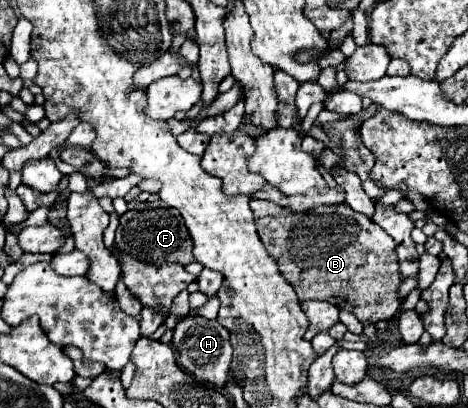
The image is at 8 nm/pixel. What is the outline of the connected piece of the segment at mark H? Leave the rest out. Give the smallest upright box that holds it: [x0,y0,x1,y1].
[173,317,233,387]

